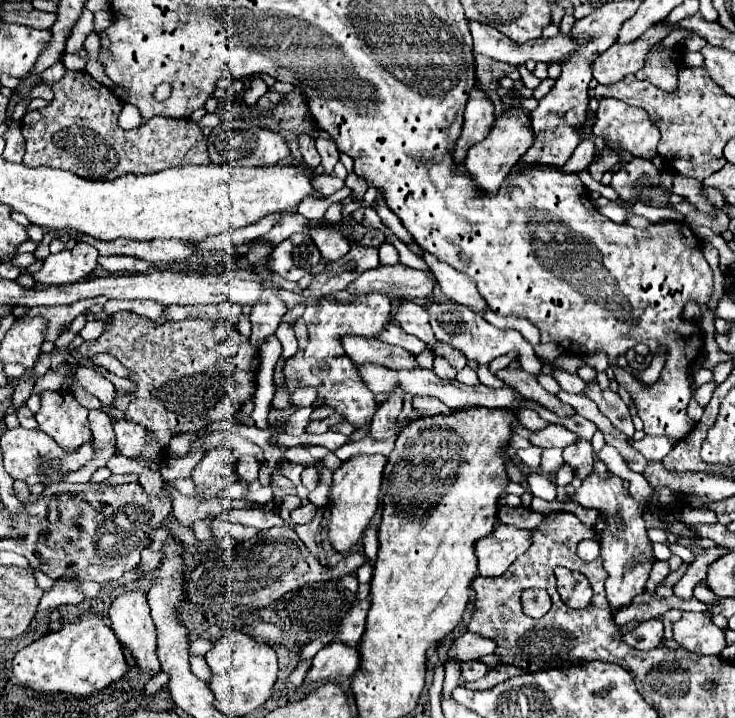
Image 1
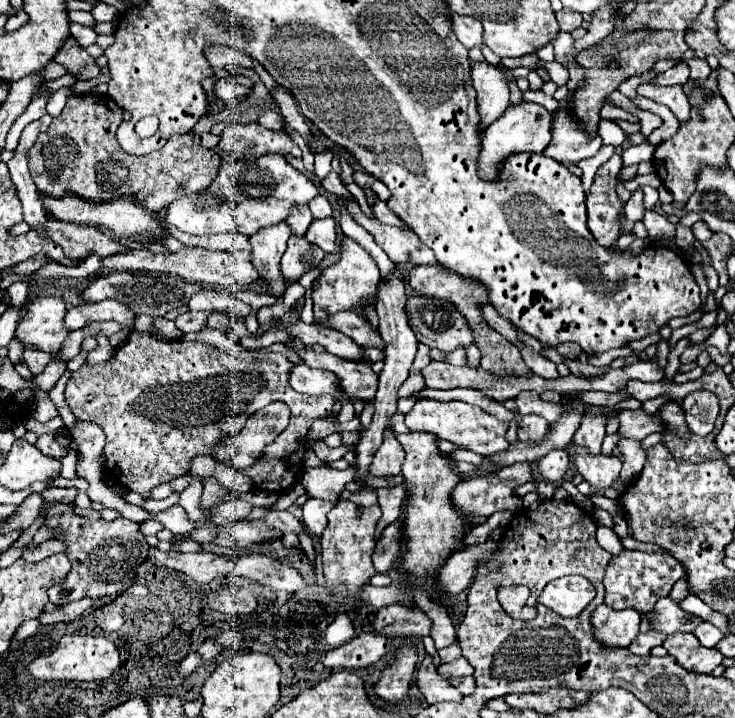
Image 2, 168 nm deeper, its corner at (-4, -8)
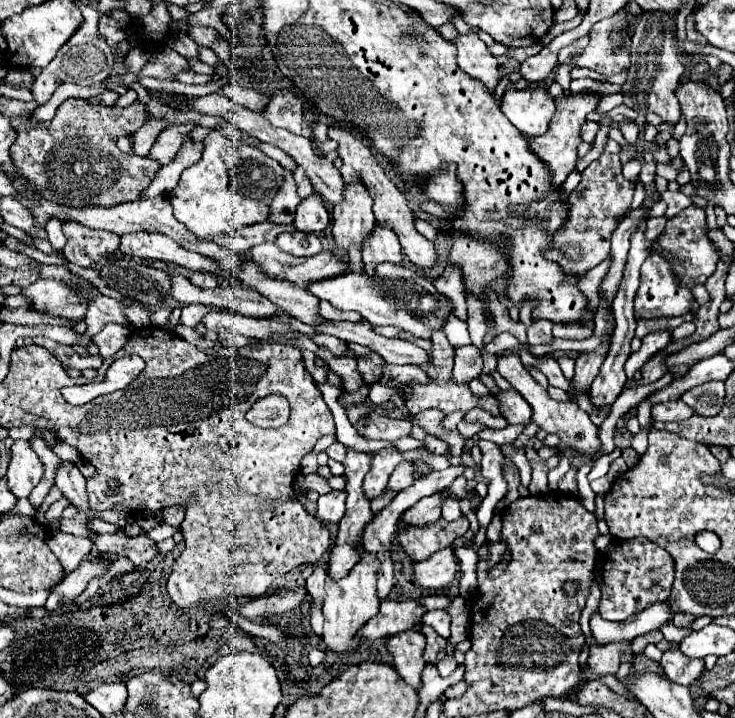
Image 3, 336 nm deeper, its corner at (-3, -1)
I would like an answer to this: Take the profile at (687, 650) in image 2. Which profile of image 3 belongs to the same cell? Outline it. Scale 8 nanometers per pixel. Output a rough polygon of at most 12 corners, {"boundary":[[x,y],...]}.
{"boundary":[[679,649],[661,657],[669,681],[689,687],[705,661],[685,657]]}

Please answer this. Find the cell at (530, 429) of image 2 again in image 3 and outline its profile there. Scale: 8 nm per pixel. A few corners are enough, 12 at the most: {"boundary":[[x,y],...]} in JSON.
{"boundary":[[515,389],[501,391],[501,409],[511,425],[531,421],[529,405]]}

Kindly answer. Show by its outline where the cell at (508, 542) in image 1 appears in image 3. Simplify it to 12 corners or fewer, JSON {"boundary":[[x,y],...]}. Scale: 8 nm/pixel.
{"boundary":[[453,547],[415,565],[421,587],[451,585],[459,567]]}

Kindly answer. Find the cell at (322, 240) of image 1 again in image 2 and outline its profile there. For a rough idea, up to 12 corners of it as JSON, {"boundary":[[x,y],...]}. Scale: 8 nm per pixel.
{"boundary":[[332,218],[314,220],[304,238],[324,252],[338,248]]}

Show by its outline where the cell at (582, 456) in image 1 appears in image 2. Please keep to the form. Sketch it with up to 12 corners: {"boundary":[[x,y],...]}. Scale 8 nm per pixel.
{"boundary":[[594,406],[582,418],[572,442],[598,454],[606,416]]}

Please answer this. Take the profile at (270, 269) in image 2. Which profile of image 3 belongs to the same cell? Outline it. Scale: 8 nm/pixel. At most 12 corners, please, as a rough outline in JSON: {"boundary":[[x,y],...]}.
{"boundary":[[293,173],[273,199],[267,221],[293,225],[299,197]]}

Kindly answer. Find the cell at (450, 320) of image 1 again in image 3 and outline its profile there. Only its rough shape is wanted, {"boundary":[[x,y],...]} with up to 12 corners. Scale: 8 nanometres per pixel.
{"boundary":[[381,265],[307,291],[375,327],[421,339],[445,327],[451,299],[427,277]]}

